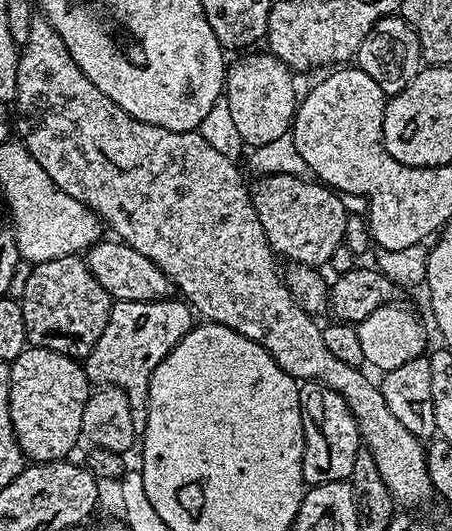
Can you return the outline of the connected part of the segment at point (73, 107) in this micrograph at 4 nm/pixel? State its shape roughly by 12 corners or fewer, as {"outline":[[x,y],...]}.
{"outline":[[36,18],[26,148],[165,274],[358,419],[402,504],[426,448],[328,350],[233,159],[132,118]]}

